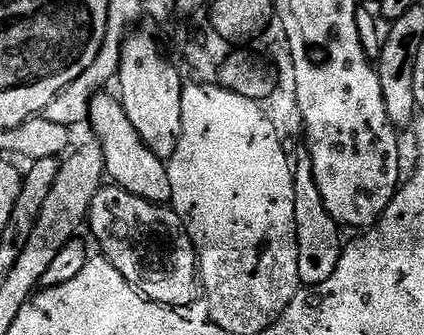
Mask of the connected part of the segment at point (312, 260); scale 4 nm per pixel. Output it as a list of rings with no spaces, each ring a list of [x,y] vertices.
[[[302,150],[294,164],[294,221],[298,231],[298,279],[303,285],[313,286],[332,278],[340,255],[339,225],[328,214],[324,198],[316,186],[312,162],[308,152]]]

